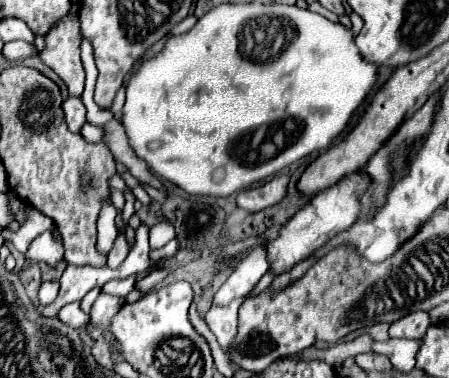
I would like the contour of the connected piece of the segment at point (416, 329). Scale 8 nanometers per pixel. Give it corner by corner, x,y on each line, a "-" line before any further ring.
410,313
400,321
390,325
390,337
404,337
404,339
422,339
430,325
428,313

